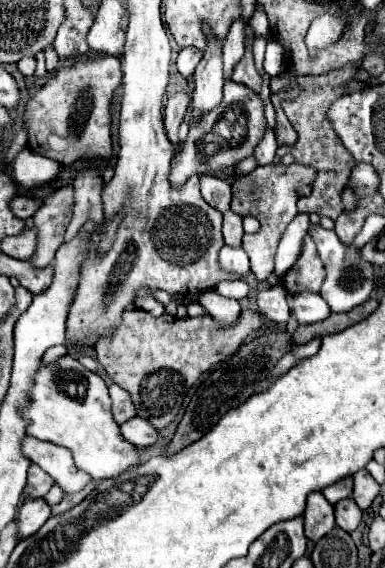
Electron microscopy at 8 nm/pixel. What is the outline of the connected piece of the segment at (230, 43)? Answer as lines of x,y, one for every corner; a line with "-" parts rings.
241,18
235,20
231,26
229,26
229,32
223,40
223,64
225,64
225,78
229,78
229,74
233,72
233,66
235,62
241,58
241,54
245,54
245,42
243,42
243,22

